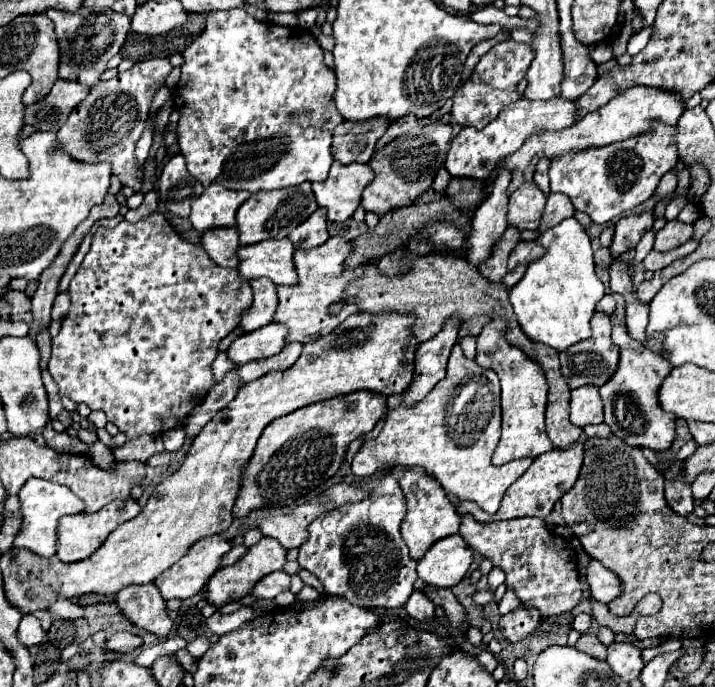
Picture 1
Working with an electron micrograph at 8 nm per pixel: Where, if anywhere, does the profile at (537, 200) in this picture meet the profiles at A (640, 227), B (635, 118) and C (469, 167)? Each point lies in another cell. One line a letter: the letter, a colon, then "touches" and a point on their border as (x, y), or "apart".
A: apart
B: touches (520, 186)
C: apart

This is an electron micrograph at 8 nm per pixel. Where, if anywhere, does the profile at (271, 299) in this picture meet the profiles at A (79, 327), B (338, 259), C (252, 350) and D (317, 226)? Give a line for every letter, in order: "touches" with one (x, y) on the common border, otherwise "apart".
A: touches (243, 313)
B: touches (277, 303)
C: touches (258, 328)
D: apart

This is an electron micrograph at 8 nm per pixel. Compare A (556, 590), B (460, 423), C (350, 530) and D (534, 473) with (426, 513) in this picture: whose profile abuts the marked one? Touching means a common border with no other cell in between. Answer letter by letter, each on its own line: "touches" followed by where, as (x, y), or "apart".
A: touches (460, 524)
B: touches (435, 478)
C: touches (401, 523)
D: touches (455, 508)

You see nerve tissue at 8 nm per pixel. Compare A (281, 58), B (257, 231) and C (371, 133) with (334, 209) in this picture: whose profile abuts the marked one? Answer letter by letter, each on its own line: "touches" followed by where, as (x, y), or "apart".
A: touches (325, 177)
B: touches (314, 195)
C: touches (351, 163)

